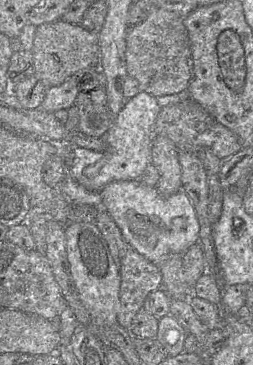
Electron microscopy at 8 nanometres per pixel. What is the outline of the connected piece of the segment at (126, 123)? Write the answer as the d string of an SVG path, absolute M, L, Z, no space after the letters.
M145 91L126 99L112 126L101 138L106 146L103 152L79 146L73 148L70 167L72 178L86 189L99 192L113 181L138 180L151 162L153 126L160 110L156 97Z

